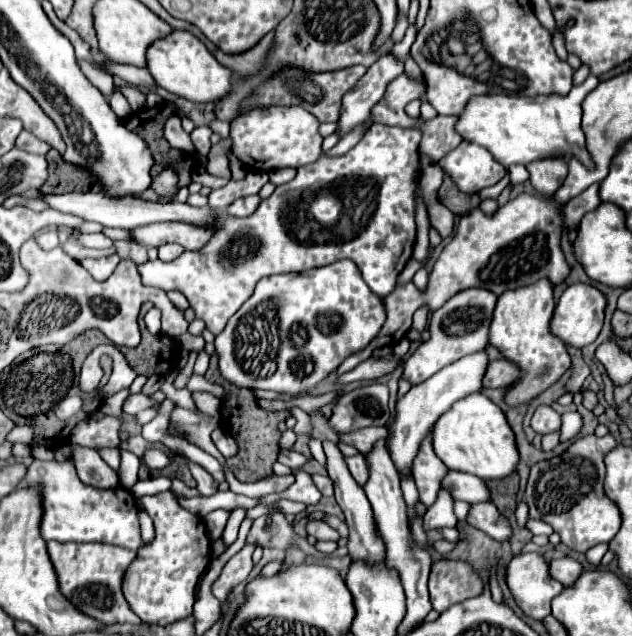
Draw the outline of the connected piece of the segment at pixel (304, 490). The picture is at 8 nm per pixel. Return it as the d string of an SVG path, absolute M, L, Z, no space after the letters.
M298 470L296 472L296 482L282 494L268 494L262 498L262 504L270 504L270 502L276 502L280 498L290 498L290 500L296 500L296 502L304 502L306 506L310 504L316 504L320 502L322 494L320 490L316 488L316 484L312 482L312 476L304 470Z

